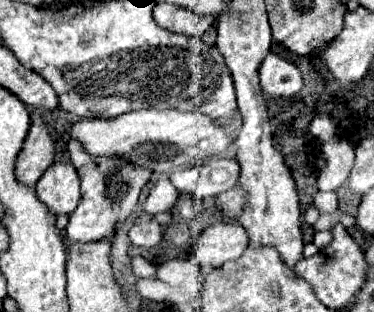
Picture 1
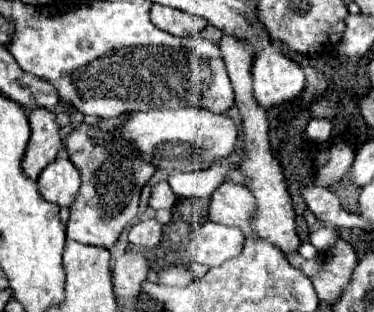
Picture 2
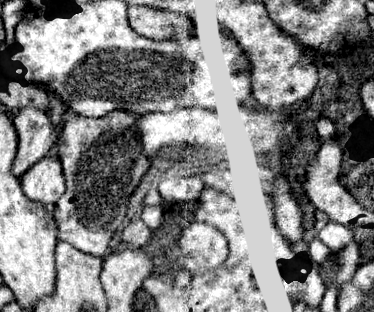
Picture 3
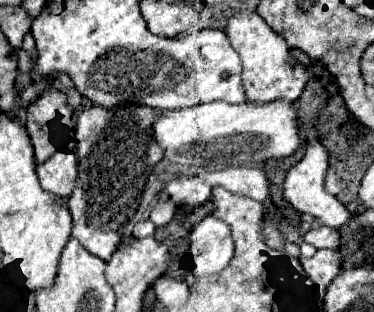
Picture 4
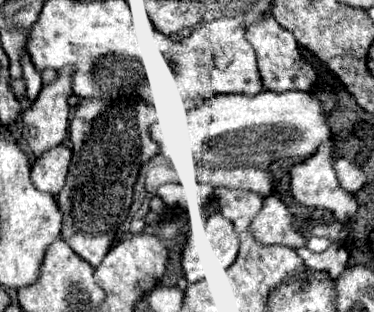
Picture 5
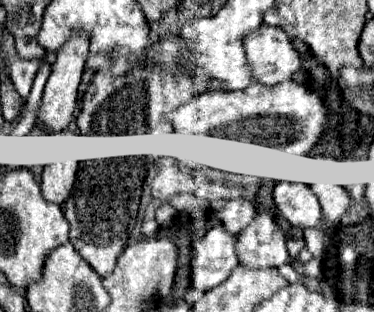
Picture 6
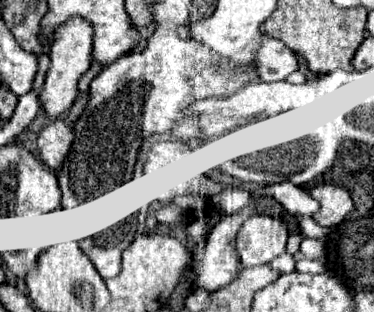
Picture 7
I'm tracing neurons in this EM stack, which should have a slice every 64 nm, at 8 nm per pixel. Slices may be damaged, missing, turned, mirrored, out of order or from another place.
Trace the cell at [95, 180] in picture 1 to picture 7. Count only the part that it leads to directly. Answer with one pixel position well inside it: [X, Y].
[144, 94]

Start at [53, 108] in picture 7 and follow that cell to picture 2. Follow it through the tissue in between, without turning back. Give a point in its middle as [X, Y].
[45, 145]

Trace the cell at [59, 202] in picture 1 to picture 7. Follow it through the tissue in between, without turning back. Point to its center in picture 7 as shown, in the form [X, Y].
[54, 143]

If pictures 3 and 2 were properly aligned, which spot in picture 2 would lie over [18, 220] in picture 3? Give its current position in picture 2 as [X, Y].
[32, 217]

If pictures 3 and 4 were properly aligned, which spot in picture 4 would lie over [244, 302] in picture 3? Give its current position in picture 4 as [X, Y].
[255, 299]

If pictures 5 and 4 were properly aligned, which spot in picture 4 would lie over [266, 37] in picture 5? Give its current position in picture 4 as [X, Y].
[254, 42]

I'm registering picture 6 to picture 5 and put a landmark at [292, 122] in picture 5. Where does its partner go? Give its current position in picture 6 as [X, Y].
[278, 117]

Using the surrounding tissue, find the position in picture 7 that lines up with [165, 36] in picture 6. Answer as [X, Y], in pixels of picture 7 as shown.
[163, 44]

